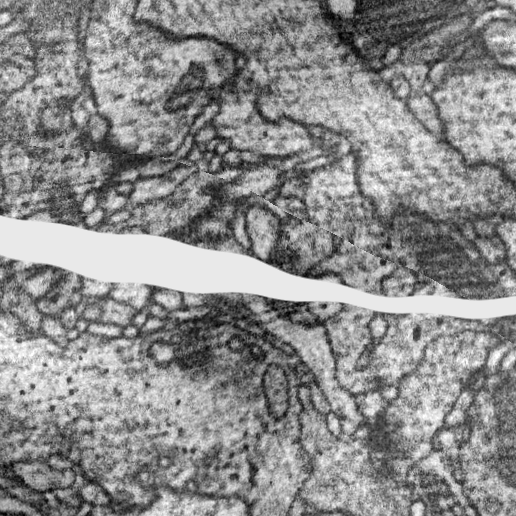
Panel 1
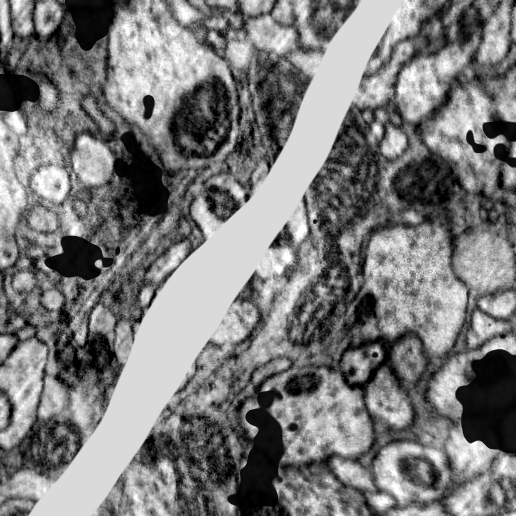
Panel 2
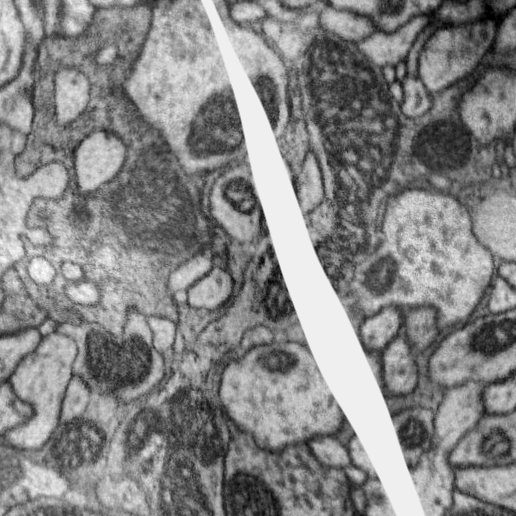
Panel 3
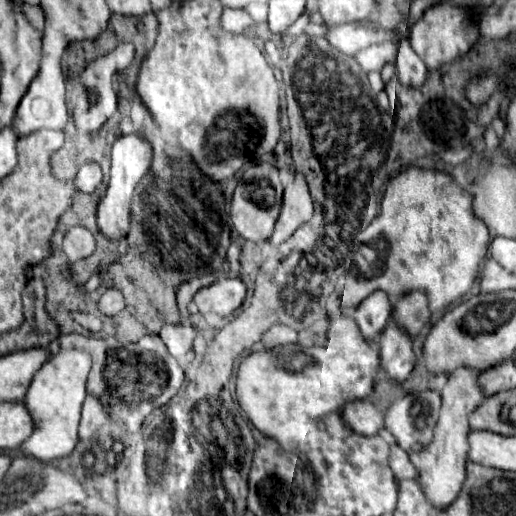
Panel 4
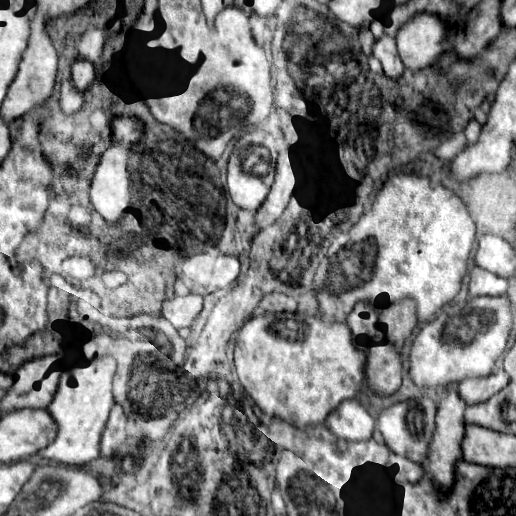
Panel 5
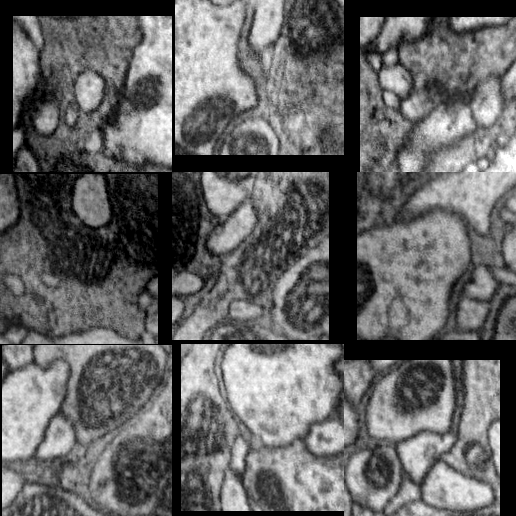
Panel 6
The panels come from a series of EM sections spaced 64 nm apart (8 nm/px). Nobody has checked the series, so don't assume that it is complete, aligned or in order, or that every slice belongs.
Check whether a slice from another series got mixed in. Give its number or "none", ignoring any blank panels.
1

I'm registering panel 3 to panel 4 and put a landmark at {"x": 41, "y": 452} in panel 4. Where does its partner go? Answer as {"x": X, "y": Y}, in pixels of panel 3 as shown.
{"x": 15, "y": 442}

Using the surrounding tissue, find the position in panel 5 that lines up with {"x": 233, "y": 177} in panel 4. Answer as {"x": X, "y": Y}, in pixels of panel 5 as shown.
{"x": 229, "y": 149}

